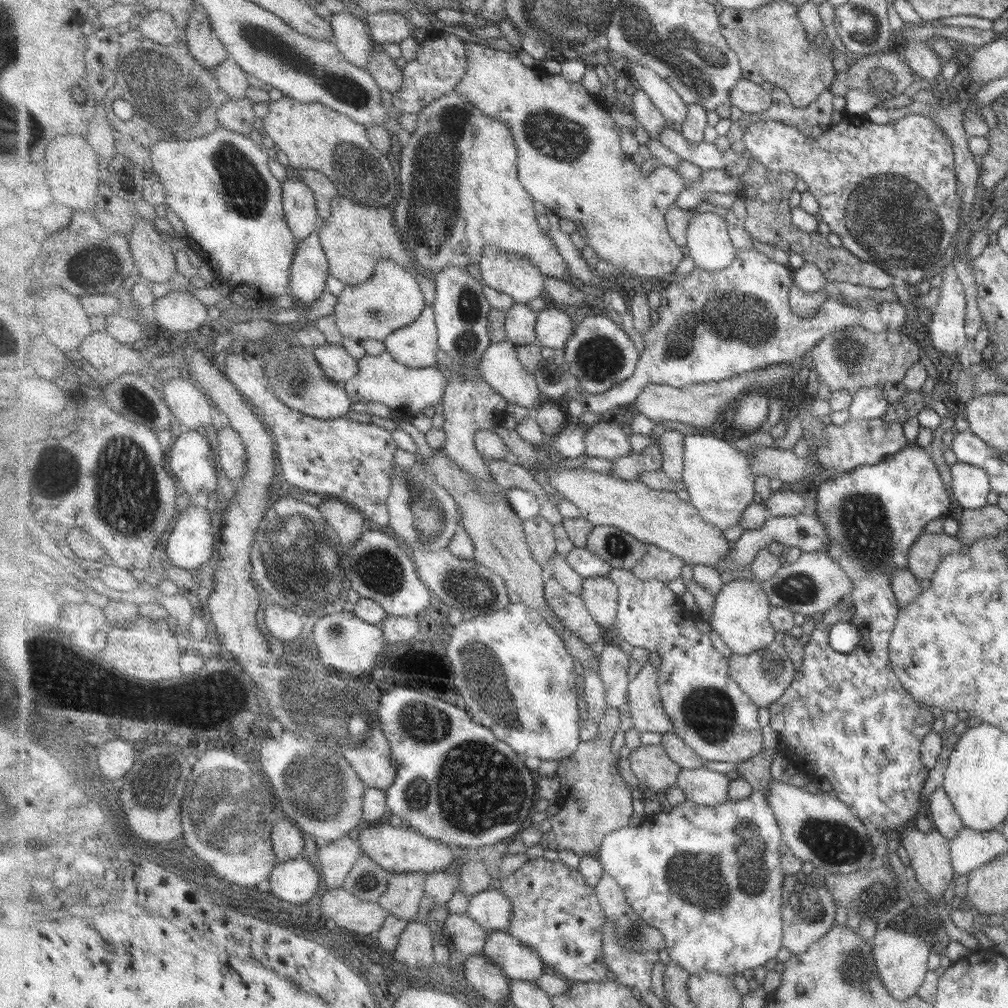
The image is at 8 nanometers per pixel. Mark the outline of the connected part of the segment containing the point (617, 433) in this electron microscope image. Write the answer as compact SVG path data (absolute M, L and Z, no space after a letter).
M598 421L587 428L586 454L588 457L617 460L629 456L633 444L619 422Z

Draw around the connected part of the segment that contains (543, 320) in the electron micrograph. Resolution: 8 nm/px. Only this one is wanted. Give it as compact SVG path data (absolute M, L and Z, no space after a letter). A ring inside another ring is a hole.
M554 306L551 310L542 310L538 313L536 324L537 342L547 348L564 349L567 341L574 336L573 328L577 325L574 318L573 312L565 314L561 309L555 310Z

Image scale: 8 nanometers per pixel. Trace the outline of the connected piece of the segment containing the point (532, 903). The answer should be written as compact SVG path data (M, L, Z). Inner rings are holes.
M537 857L535 859L527 860L519 869L508 877L505 877L500 882L500 889L506 893L507 898L514 905L514 914L511 919L511 924L508 928L508 932L511 936L514 936L519 942L528 946L531 950L534 950L539 958L544 962L548 971L554 971L570 982L577 983L590 983L591 981L599 982L606 980L606 977L610 975L610 968L606 965L604 960L604 936L603 931L605 924L607 922L606 912L598 899L598 894L596 888L591 886L585 879L585 877L578 870L569 868L566 864L563 864L560 860L550 861L542 857Z

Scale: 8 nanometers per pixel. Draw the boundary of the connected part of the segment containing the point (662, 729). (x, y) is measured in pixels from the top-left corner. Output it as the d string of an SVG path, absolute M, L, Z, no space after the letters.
M646 667L641 672L641 675L633 679L629 684L627 703L630 704L631 714L634 720L633 729L641 732L673 733L673 721L664 709L662 696L660 695L658 681L661 676L661 669L658 668L654 671L655 677L652 677L652 674Z

